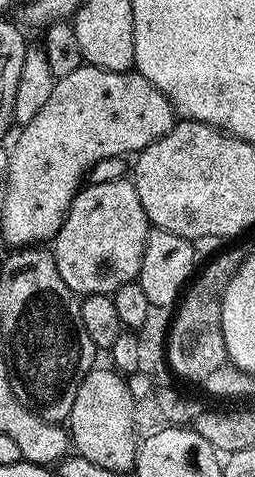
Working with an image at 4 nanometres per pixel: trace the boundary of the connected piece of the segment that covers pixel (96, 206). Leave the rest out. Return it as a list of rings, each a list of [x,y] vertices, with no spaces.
[[[133,180],[87,184],[79,188],[60,231],[52,239],[52,252],[60,279],[64,279],[76,295],[114,294],[130,281],[138,280],[151,228],[144,207],[140,207],[140,195],[136,195]]]

